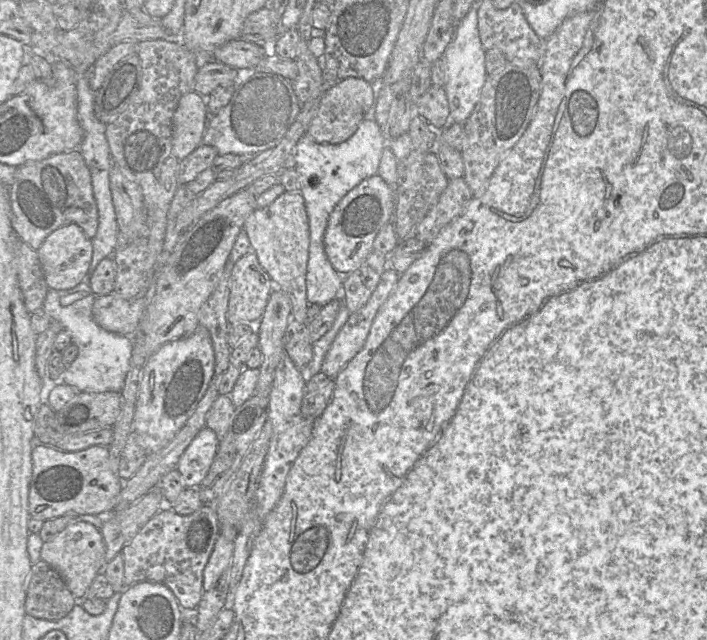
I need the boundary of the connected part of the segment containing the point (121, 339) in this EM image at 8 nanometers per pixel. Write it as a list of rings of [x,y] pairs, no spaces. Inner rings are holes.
[[[87,279],[77,286],[66,290],[48,289],[43,310],[52,319],[59,323],[71,337],[71,343],[78,347],[78,354],[69,367],[61,374],[64,384],[73,387],[76,391],[88,393],[118,392],[123,388],[126,374],[129,369],[132,354],[132,341],[129,337],[111,333],[101,328],[92,315],[92,305],[96,296],[93,294]],[[82,292],[86,297],[62,306],[61,298]]]

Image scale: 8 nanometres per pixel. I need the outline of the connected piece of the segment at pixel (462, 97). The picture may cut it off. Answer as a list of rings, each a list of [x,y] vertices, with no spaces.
[[[474,4],[458,23],[454,38],[447,46],[443,58],[446,63],[446,84],[444,86],[449,104],[450,122],[464,124],[480,98],[487,78],[485,68],[486,50],[478,30],[478,5]]]

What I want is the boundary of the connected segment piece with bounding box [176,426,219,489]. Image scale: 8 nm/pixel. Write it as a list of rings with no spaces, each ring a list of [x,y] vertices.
[[[204,426],[181,455],[176,470],[181,475],[181,485],[197,488],[207,475],[218,447],[216,433]]]

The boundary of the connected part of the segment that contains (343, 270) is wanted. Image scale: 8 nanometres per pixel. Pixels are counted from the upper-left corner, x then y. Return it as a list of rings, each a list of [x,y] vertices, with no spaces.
[[[378,174],[361,181],[337,203],[324,234],[324,250],[331,265],[342,278],[357,270],[366,260],[373,250],[374,239],[380,229],[393,222],[394,212],[395,194]]]

